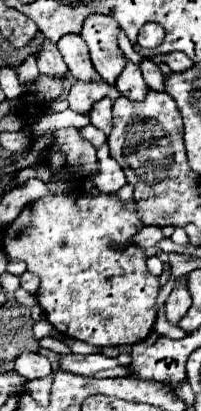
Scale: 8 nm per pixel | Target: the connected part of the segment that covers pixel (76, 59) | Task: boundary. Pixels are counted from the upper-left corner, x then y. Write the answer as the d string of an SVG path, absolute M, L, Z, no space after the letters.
M65 35L57 49L63 55L63 61L67 63L71 75L79 81L99 81L99 73L95 73L95 67L91 65L87 43L79 35Z

